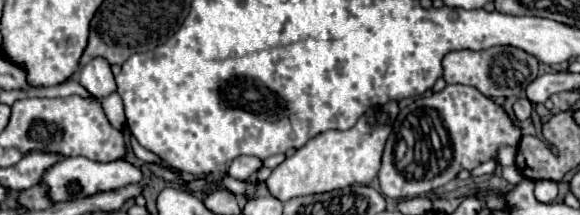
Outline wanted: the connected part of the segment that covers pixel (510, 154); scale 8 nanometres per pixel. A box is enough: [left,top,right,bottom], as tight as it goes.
[498,147,516,165]

